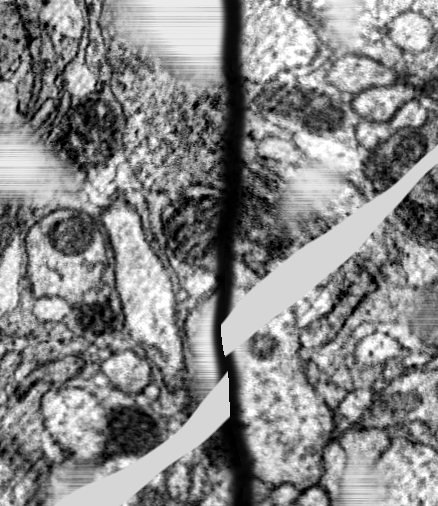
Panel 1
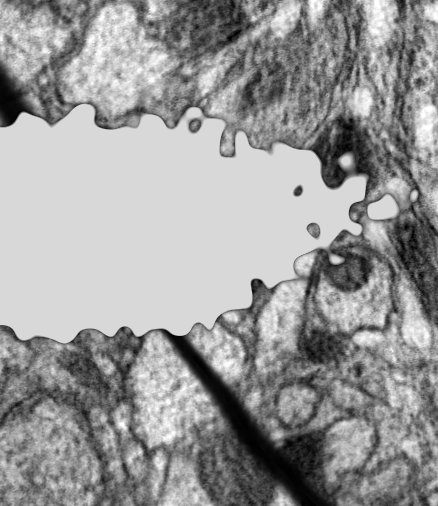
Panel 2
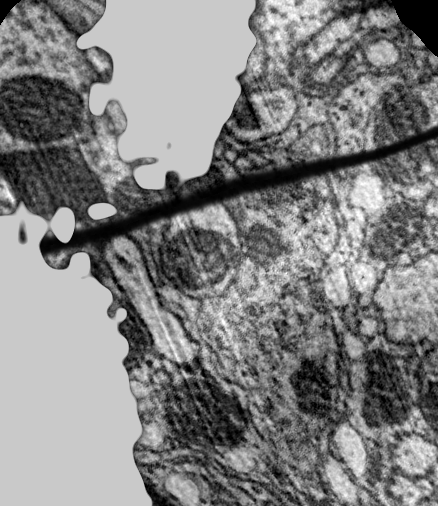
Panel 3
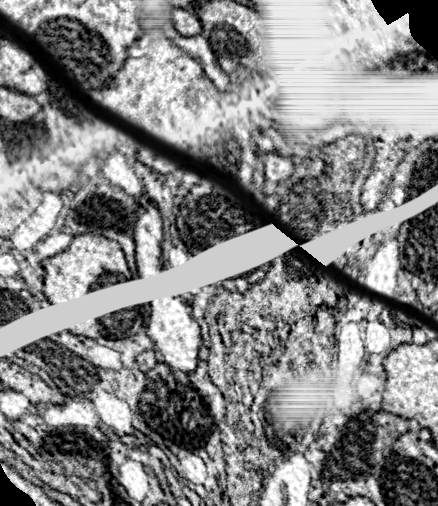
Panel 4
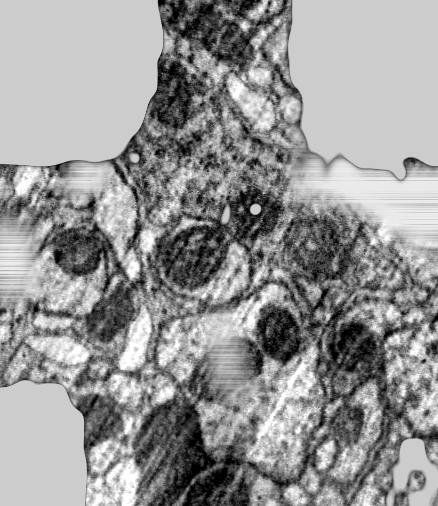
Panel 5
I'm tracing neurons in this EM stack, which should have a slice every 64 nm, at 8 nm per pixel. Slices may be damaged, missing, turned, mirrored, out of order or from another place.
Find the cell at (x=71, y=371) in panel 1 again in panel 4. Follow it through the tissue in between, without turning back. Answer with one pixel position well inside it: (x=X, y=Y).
(x=58, y=177)

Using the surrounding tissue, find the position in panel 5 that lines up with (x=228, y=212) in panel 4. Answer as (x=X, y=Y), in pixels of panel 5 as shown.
(x=207, y=257)

